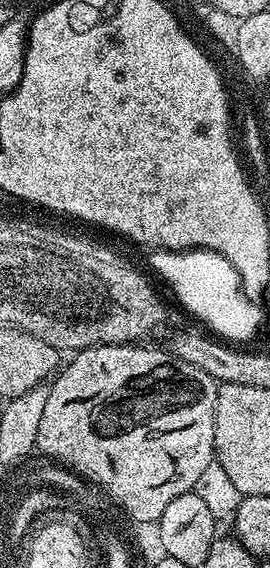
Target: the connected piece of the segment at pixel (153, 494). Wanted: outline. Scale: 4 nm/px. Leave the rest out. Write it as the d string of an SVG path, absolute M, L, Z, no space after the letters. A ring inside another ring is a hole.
M100 343L97 347L87 347L83 351L74 352L70 356L71 364L68 367L66 364L54 376L53 382L50 384L48 401L41 416L41 423L37 428L35 447L39 453L55 459L57 464L70 469L86 480L88 484L98 488L128 520L134 521L136 519L139 523L155 525L158 524L161 513L165 513L169 501L173 501L173 497L181 497L194 492L205 465L209 465L215 459L215 410L217 409L219 383L203 369L191 365L188 361L179 360L167 349L158 351L155 347L139 346L143 345Z

